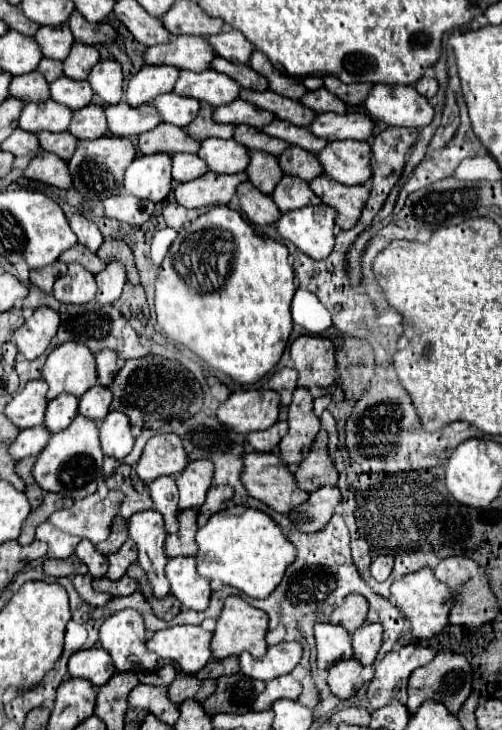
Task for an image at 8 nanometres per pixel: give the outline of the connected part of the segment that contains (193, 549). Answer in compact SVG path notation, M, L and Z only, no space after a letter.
M185 509L179 511L179 531L175 535L169 535L165 541L165 553L167 557L193 557L197 553L197 543L195 543L195 511Z

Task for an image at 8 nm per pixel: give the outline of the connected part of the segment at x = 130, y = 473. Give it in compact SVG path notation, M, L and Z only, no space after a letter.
M119 465L111 477L105 479L109 489L123 491L125 499L121 503L119 515L123 519L129 519L137 511L151 509L151 497L147 493L147 485L137 477L135 469L131 465Z

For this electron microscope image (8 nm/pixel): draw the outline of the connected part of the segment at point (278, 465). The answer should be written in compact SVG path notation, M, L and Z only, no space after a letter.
M245 453L243 455L243 469L241 469L241 483L253 499L263 501L267 507L271 507L277 513L289 513L291 507L295 507L307 499L307 491L301 491L295 485L293 473L273 453Z

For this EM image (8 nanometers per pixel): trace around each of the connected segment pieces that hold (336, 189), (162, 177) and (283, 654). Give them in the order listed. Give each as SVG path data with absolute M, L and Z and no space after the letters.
M327 175L315 177L309 187L321 199L321 203L335 209L335 225L339 229L351 229L357 223L369 195L369 189L363 185L341 185Z
M157 153L151 157L137 157L125 171L125 191L159 203L171 189L171 157Z
M279 643L273 647L267 647L265 657L253 659L249 653L243 653L239 657L241 673L259 681L271 681L279 675L287 675L295 669L295 665L301 659L301 645L299 643Z

